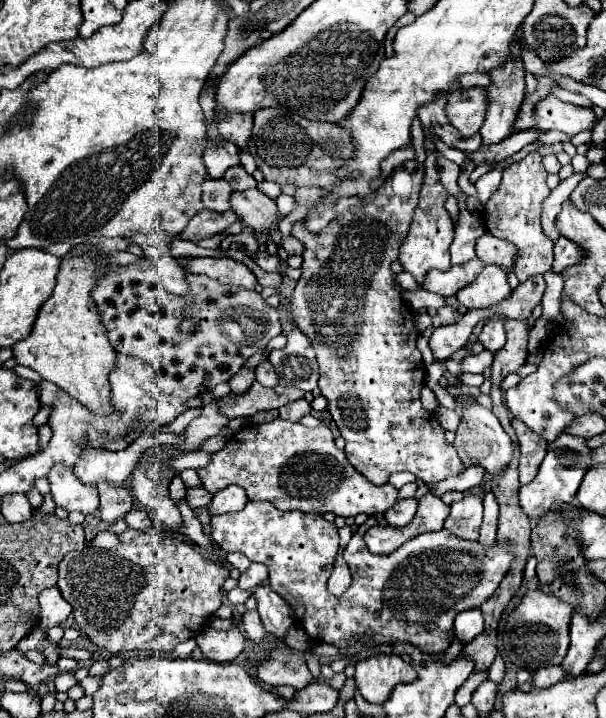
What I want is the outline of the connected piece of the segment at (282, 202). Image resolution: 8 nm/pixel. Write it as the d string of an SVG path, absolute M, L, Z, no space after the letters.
M280 194L276 198L276 204L278 204L280 214L290 214L294 210L294 206L296 206L296 198L294 196L288 196L288 194Z

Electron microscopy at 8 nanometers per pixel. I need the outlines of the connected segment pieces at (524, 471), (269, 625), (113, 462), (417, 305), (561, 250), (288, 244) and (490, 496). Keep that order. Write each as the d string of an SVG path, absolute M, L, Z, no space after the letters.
M512 420L512 428L518 436L518 446L520 446L520 484L530 484L538 472L540 462L546 456L548 442L532 432L528 426L524 426L520 420Z
M264 584L256 586L252 596L258 602L258 614L260 614L260 620L262 620L264 628L282 640L288 626L294 624L292 608L268 584L266 586Z
M148 426L146 432L142 432L128 448L118 450L118 452L110 452L110 450L92 452L88 444L80 444L84 452L74 468L74 474L86 486L94 486L94 488L98 488L98 484L102 482L124 484L130 478L132 468L136 460L140 460L142 452L154 446L160 447L153 437L154 428L156 426Z
M416 290L416 292L402 292L402 300L414 310L418 312L420 308L442 308L448 306L448 298L440 296L440 294L432 294L428 290Z
M560 236L558 242L554 244L554 264L552 270L562 272L566 266L572 266L576 262L584 260L584 248L580 248L580 244Z
M290 236L290 238L286 238L286 240L282 240L282 246L284 246L284 250L290 254L290 256L294 256L294 254L302 254L304 252L304 244L300 242L300 240L296 240L294 236Z
M488 490L484 494L484 522L480 528L480 542L492 544L496 540L496 530L498 530L498 502L492 490Z

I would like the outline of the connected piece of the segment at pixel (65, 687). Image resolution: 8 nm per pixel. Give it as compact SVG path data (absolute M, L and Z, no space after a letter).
M58 674L56 682L54 682L54 686L56 686L58 692L68 692L74 684L76 684L76 680L74 680L72 674Z

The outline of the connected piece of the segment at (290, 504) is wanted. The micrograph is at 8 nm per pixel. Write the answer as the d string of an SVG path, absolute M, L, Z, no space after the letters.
M280 418L266 424L248 424L238 430L222 450L212 454L208 468L198 468L196 472L210 494L238 484L246 490L248 500L268 500L280 510L334 512L344 518L360 512L374 516L384 514L398 500L394 486L374 486L356 472L344 450L336 448L334 436L324 424L306 428L300 422Z

